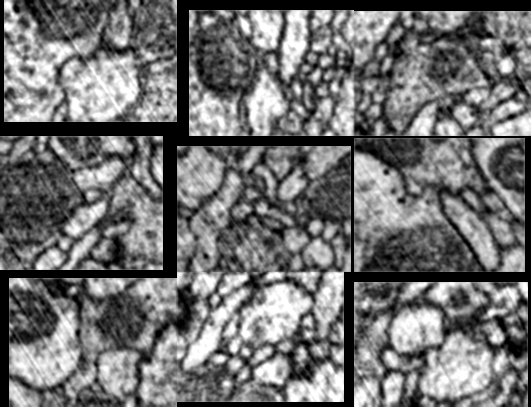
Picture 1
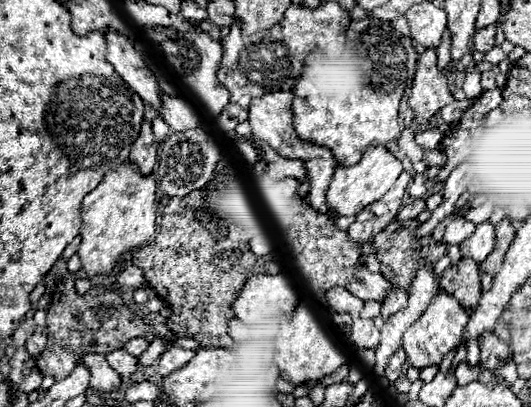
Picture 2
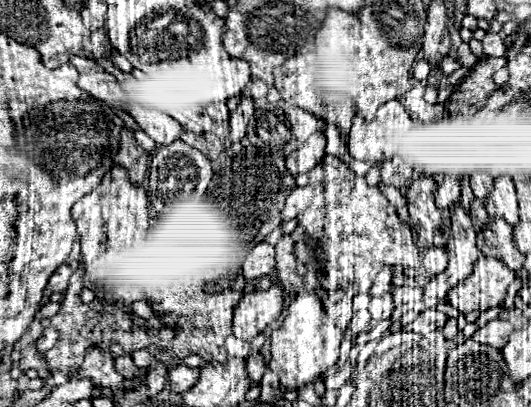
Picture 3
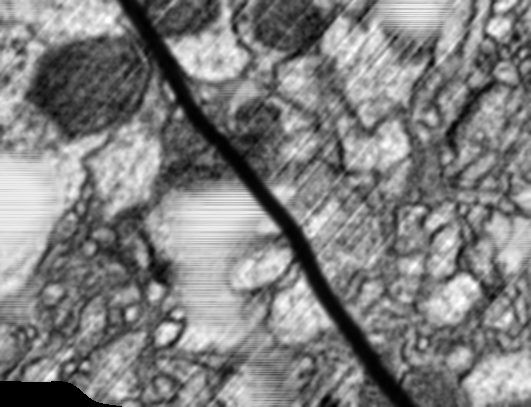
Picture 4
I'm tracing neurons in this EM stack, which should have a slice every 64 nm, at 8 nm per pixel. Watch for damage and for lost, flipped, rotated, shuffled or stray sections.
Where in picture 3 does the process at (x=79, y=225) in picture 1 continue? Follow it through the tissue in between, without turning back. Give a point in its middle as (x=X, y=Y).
(x=301, y=198)

